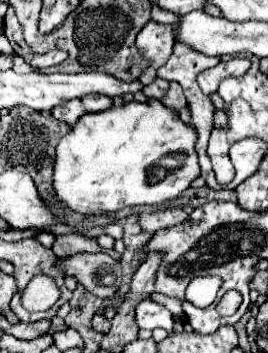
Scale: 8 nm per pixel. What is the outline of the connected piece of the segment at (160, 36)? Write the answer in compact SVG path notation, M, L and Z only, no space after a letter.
M151 20L137 34L139 52L153 60L151 68L147 68L139 78L143 84L151 84L157 78L157 70L169 60L169 56L173 52L173 44L175 44L175 40L173 40L173 26L171 24L157 24Z

